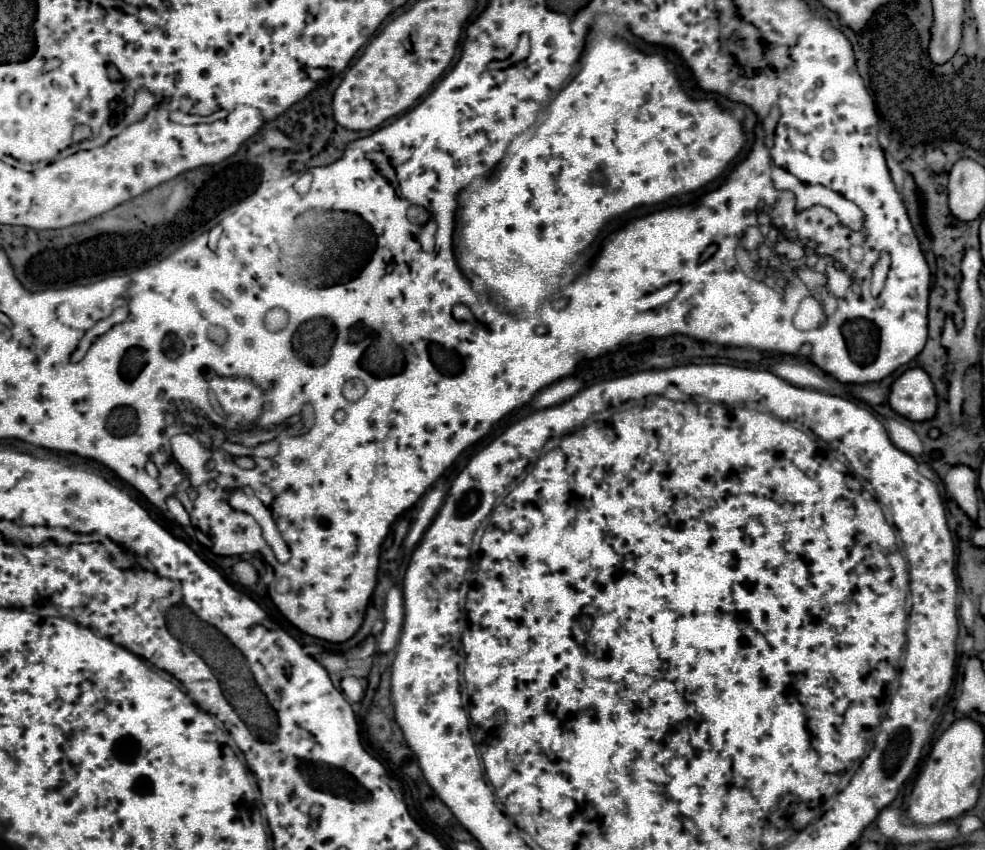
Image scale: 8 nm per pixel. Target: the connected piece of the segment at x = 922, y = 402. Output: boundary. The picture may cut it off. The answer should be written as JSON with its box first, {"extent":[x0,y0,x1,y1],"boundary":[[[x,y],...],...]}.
{"extent":[890,368,936,420],"boundary":[[[922,368],[906,370],[890,390],[890,406],[910,420],[930,420],[936,414],[936,394],[930,376]]]}

